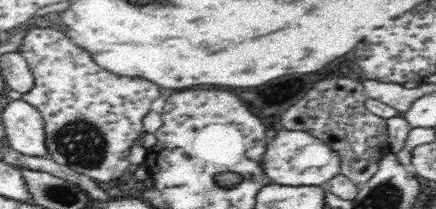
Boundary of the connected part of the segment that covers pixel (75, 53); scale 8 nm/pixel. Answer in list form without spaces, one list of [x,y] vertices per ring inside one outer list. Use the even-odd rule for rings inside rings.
[[[44,25],[26,30],[17,51],[24,56],[34,76],[33,90],[24,93],[21,99],[38,109],[42,115],[48,156],[54,162],[98,182],[120,178],[129,166],[130,148],[138,143],[136,141],[145,132],[143,118],[160,94],[160,88],[148,80],[122,80],[128,76],[108,72],[92,59],[88,50],[76,45],[59,27]]]

